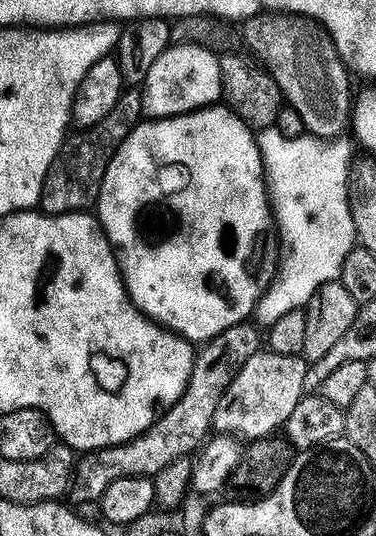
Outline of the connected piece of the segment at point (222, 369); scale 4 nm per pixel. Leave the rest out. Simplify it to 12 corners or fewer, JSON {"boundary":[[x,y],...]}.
{"boundary":[[254,323],[194,359],[182,398],[147,433],[97,454],[112,481],[157,479],[197,454],[238,372],[263,348]]}

